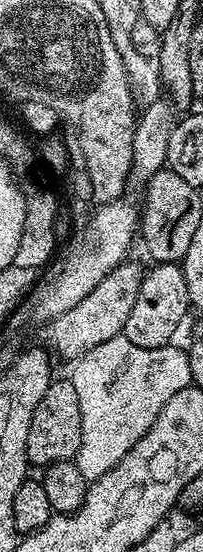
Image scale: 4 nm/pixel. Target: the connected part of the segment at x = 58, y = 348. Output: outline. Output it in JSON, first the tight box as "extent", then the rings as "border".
{"extent":[43,263,145,359],"border":[[[123,263],[114,267],[94,291],[86,295],[77,306],[71,307],[65,314],[58,315],[50,323],[43,326],[44,337],[48,340],[47,348],[60,357],[79,359],[89,353],[98,343],[106,343],[106,339],[121,336],[126,319],[130,319],[130,311],[134,307],[134,299],[138,299],[138,287],[142,287],[145,275],[143,268],[139,269],[131,263]]]}

